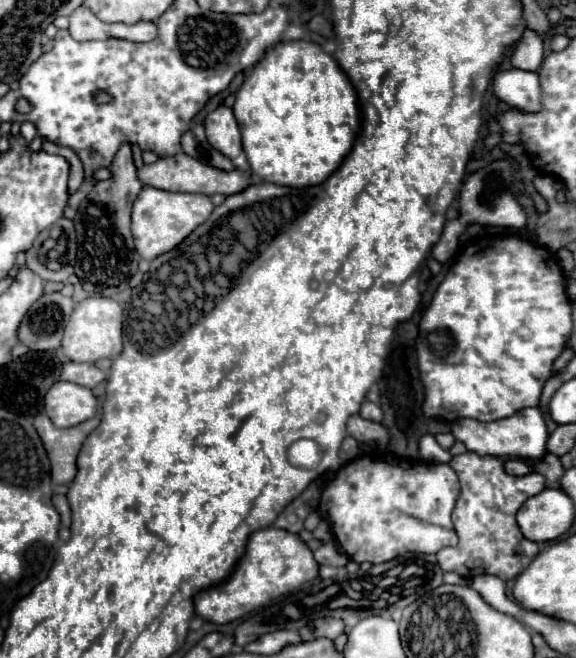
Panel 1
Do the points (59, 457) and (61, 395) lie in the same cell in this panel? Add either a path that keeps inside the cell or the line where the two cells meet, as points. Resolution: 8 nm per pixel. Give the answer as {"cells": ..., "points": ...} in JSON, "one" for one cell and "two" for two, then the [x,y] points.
{"cells":"two","points":[[44,412],[52,420],[52,423],[59,428],[73,427],[94,417]]}

